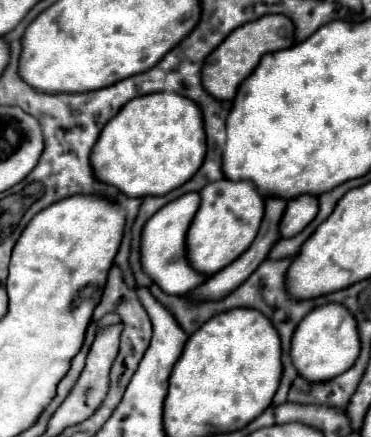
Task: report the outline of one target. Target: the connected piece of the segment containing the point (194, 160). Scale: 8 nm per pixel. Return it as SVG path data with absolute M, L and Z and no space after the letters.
M154 92L130 100L130 104L102 128L92 148L90 164L96 180L116 186L130 198L146 198L168 194L188 182L204 162L204 152L206 136L196 104L172 92Z

